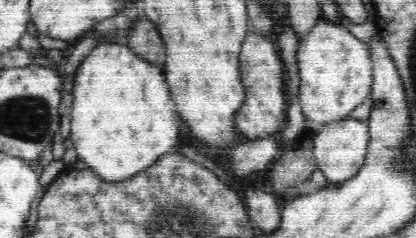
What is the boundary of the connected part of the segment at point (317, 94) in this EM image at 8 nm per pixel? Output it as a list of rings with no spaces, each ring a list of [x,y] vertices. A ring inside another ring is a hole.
[[[322,19],[298,42],[299,104],[307,119],[321,124],[338,121],[370,99],[373,65],[368,45],[341,24]]]

